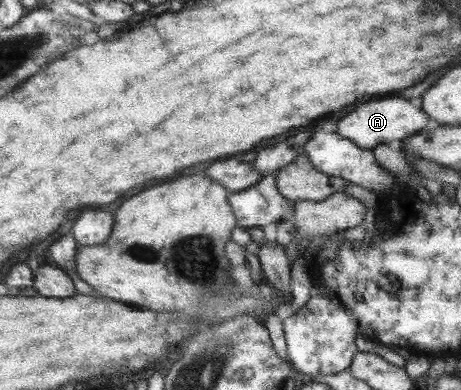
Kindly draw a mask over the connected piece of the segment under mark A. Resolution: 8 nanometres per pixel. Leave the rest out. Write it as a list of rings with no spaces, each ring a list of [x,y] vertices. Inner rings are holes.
[[[395,95],[395,97],[389,96],[385,99],[365,102],[349,109],[346,116],[336,121],[335,132],[350,139],[351,142],[355,142],[360,148],[372,150],[379,143],[395,145],[401,140],[417,134],[419,130],[424,129],[427,120],[427,114],[421,110],[421,107],[415,107],[409,100]]]

